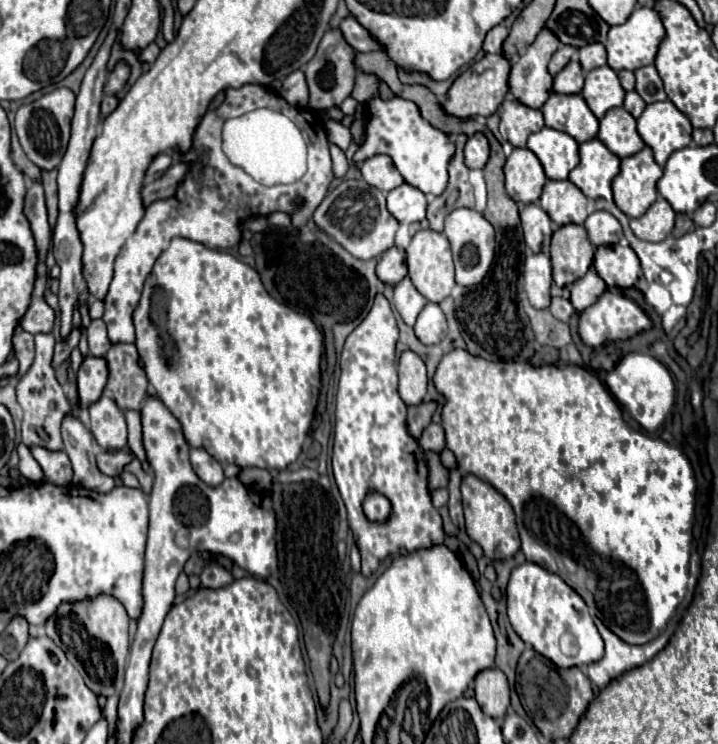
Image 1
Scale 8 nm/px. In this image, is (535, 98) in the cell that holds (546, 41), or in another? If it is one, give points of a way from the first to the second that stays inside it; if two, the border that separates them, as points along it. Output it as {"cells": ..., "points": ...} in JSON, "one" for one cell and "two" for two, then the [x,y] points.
{"cells":"one","points":[[539,70]]}

